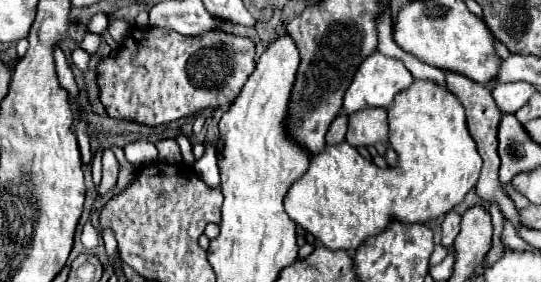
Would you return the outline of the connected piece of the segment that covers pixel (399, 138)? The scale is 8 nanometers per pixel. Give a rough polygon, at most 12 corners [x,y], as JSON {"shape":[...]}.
{"shape":[[415,80],[387,112],[395,166],[325,146],[291,220],[353,252],[463,202],[481,156],[463,106]]}

